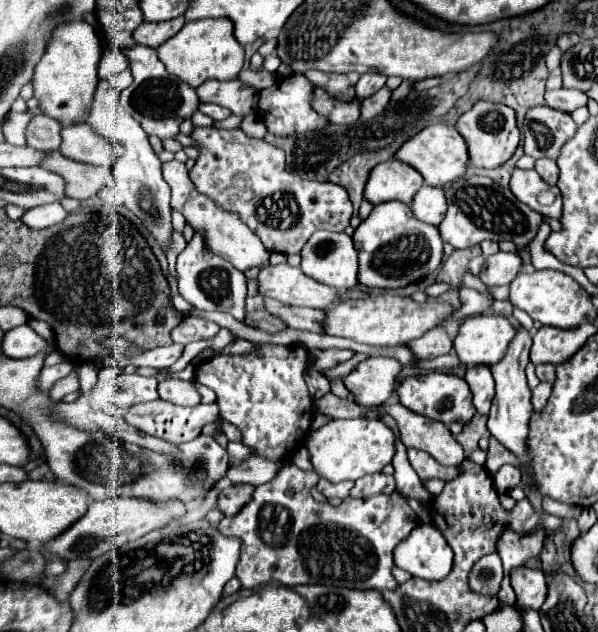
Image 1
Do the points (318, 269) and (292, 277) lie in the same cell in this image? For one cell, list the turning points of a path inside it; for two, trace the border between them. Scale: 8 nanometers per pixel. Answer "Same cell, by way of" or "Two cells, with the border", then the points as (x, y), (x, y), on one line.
Two cells, with the border (300, 267), (309, 278), (333, 287), (340, 293)

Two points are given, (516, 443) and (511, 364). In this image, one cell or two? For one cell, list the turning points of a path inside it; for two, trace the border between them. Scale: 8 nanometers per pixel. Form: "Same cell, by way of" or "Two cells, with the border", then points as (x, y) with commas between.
Same cell, by way of (510, 438), (503, 406), (511, 395)

